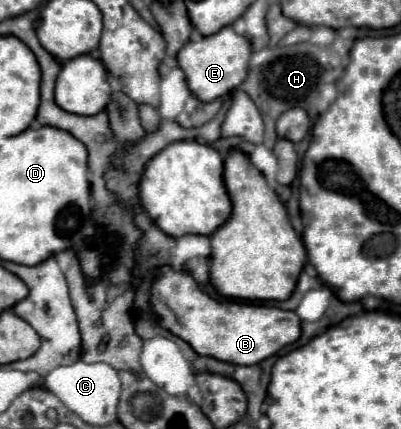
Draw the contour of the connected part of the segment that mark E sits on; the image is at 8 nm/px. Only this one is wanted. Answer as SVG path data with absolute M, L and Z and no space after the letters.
M225 27L215 35L191 39L177 53L177 65L185 73L187 87L199 101L215 101L233 89L237 89L247 77L247 63L251 55L251 43L237 35L233 27Z

